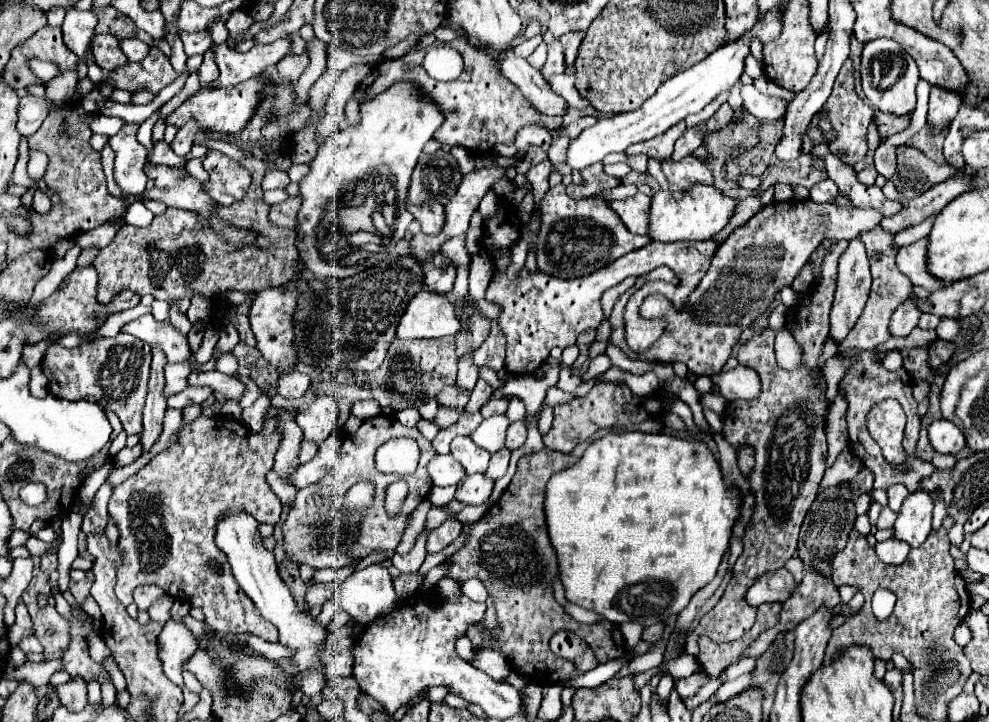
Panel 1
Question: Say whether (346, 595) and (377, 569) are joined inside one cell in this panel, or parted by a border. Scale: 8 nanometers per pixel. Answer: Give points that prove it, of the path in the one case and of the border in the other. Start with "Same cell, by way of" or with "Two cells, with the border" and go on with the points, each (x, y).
Same cell, by way of (372, 590)

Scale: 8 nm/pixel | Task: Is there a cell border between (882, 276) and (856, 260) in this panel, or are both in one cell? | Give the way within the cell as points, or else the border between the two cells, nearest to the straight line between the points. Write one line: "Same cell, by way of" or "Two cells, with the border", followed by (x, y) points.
Two cells, with the border (839, 343), (846, 338), (857, 323), (857, 320), (862, 316), (872, 286), (870, 262), (867, 258), (865, 245), (859, 237)

